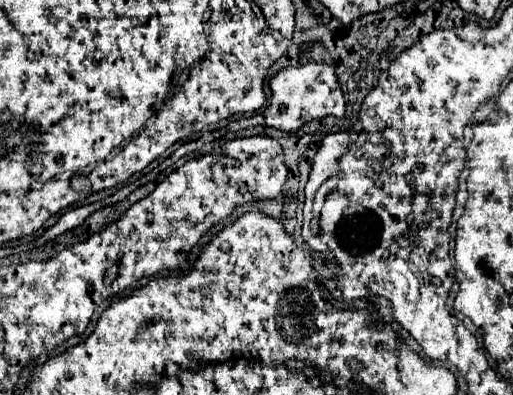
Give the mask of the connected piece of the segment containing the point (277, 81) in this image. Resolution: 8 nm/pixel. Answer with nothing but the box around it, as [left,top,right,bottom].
[249,63,345,133]

